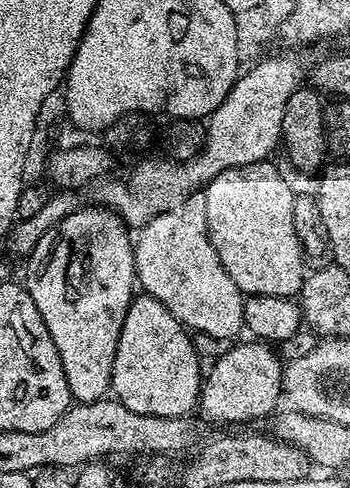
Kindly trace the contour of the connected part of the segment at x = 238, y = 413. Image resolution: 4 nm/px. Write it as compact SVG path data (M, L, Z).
M237 341L230 349L222 350L218 360L204 376L201 393L199 396L199 412L209 423L249 423L252 419L261 419L269 415L277 407L277 402L283 399L282 370L283 363L277 360L277 355L272 346L264 341Z

